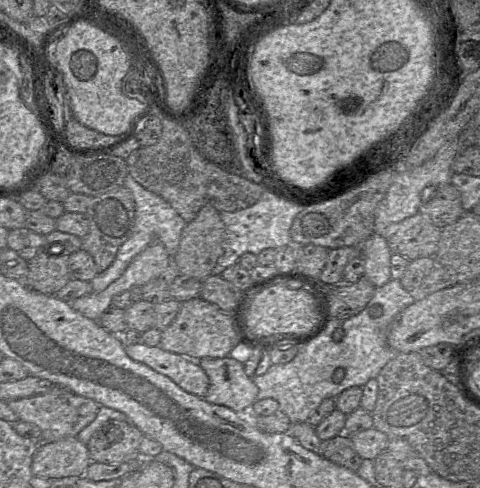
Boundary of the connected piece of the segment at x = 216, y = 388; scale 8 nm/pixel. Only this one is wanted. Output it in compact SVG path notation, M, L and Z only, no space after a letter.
M202 358L199 365L209 378L209 387L204 399L212 404L230 408L246 415L257 400L258 388L244 371L238 360L224 358Z

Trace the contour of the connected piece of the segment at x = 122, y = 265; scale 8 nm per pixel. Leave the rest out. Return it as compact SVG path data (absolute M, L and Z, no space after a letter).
M130 174L124 180L124 186L129 189L135 199L135 223L133 231L126 242L119 248L112 264L103 272L99 272L92 280L92 292L99 293L105 290L112 282L117 280L127 266L152 241L159 240L166 248L171 258L178 249L182 231L187 222L172 208L172 206L157 194L145 189L136 182Z

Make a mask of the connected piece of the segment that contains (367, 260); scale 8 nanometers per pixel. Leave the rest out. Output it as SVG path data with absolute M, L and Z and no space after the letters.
M373 233L367 238L361 245L361 256L364 260L364 277L375 287L381 287L392 279L392 252L382 235Z

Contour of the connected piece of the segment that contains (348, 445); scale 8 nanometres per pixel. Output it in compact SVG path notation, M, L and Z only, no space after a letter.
M345 433L323 440L320 447L320 455L337 465L355 472L362 462L362 458L356 452L350 436Z

